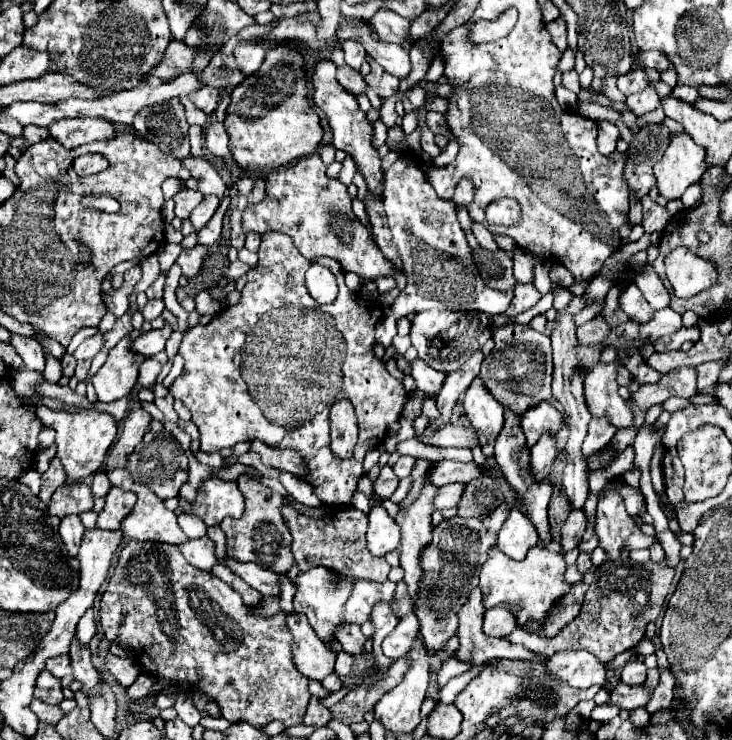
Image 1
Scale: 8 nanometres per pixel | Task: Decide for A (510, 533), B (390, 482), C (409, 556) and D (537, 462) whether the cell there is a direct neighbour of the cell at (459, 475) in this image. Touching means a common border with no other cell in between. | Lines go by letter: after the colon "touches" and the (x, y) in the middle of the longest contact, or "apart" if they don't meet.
A: apart
B: apart
C: touches (431, 484)
D: apart

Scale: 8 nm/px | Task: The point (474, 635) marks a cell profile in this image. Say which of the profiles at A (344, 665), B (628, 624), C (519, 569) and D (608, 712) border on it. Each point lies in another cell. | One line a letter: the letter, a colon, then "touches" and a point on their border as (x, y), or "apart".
A: apart
B: touches (526, 647)
C: touches (482, 598)
D: apart

